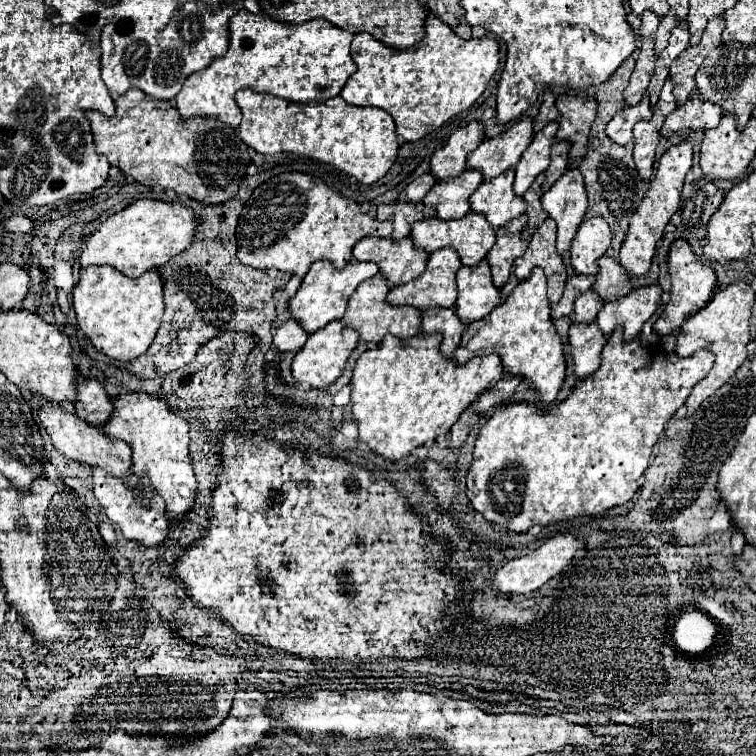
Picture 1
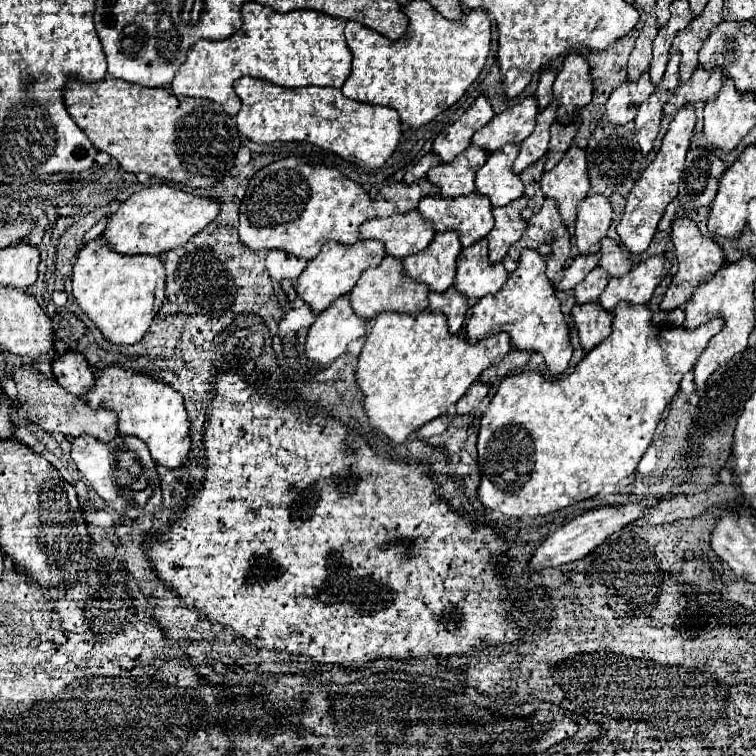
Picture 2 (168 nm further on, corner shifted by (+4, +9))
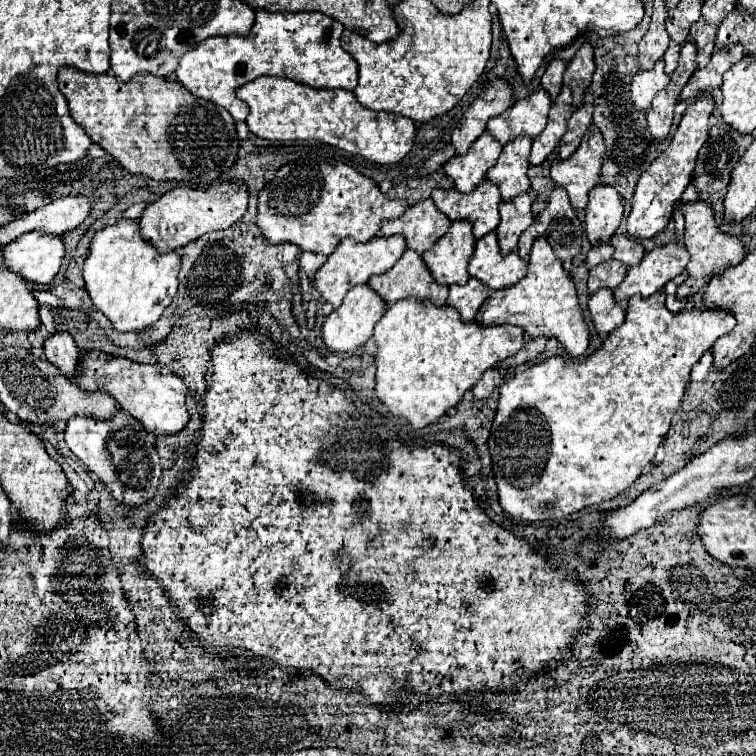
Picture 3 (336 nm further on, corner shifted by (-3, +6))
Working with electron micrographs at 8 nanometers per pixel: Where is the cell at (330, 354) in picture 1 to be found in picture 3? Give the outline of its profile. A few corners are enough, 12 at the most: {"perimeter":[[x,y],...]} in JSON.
{"perimeter":[[368,285],[350,289],[322,325],[334,353],[364,345],[384,315]]}

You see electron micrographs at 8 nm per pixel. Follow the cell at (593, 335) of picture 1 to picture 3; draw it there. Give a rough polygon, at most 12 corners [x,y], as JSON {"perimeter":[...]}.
{"perimeter":[[598,291],[588,311],[600,337],[624,323],[612,291]]}

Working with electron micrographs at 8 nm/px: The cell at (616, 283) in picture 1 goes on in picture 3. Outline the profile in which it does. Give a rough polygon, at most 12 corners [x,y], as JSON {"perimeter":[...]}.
{"perimeter":[[612,235],[614,259],[632,267],[644,257],[638,241],[626,235]]}

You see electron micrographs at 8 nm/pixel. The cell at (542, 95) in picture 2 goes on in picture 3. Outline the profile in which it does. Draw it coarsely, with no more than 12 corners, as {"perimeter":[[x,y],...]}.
{"perimeter":[[556,59],[542,75],[542,89],[552,101],[562,89],[566,63]]}

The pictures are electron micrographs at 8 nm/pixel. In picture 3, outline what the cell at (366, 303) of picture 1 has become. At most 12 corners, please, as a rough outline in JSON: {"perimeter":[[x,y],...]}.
{"perimeter":[[406,249],[368,285],[388,307],[408,297],[444,305],[448,287]]}

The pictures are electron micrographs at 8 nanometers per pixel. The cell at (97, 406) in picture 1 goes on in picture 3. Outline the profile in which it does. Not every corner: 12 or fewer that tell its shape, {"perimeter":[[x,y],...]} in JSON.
{"perimeter":[[70,333],[44,341],[44,353],[64,377],[76,381],[80,349]]}

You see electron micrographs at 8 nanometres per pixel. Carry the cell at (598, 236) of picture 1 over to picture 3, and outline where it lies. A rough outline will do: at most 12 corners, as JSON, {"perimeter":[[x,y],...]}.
{"perimeter":[[596,185],[586,207],[592,247],[608,243],[622,221],[614,187]]}

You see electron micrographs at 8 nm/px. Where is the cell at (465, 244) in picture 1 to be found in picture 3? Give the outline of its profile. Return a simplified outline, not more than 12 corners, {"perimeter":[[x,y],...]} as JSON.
{"perimeter":[[498,187],[472,193],[434,189],[450,221],[470,221],[476,239],[500,223]]}

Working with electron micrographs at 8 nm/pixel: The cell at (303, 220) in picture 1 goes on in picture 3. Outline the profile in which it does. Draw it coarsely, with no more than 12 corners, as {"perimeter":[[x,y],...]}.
{"perimeter":[[286,163],[258,193],[268,243],[328,257],[396,219],[346,163]]}

